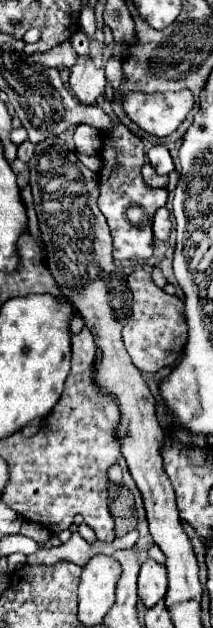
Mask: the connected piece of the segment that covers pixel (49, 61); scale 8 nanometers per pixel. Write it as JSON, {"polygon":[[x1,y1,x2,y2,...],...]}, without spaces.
{"polygon":[[65,41,48,52,34,54,35,60,44,63,44,67,54,68,59,65,70,68,75,64,77,57,70,41]]}

